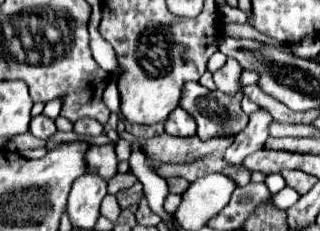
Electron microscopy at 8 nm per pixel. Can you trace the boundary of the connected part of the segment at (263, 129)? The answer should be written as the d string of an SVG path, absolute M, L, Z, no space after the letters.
M259 107L257 111L253 111L249 115L249 123L247 123L245 131L241 131L235 137L233 145L227 149L225 161L233 163L233 165L239 165L247 155L251 155L253 151L261 149L263 143L269 137L269 123L271 121L273 121L273 117L263 107Z

